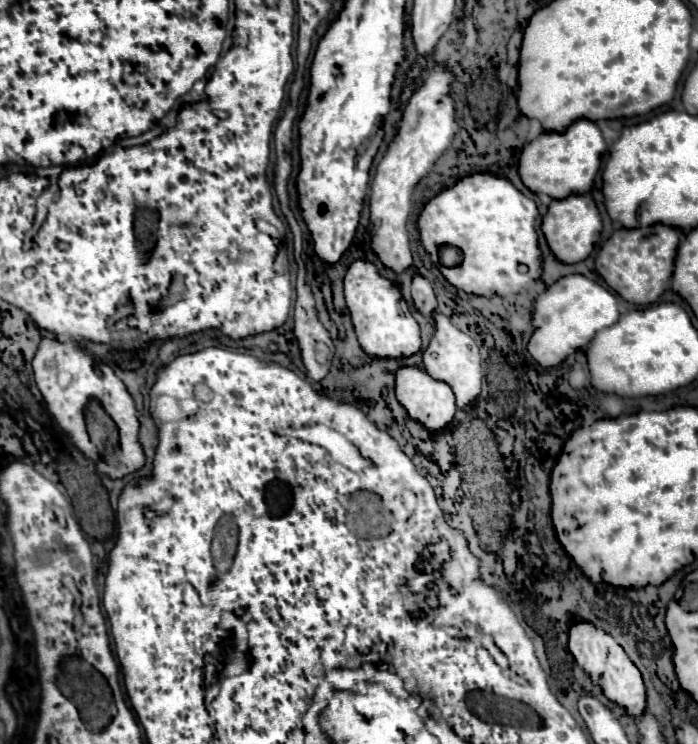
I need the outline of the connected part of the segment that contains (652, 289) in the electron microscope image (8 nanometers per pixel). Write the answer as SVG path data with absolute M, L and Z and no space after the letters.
M656 224L648 228L634 228L634 230L616 230L612 238L600 248L596 256L596 272L604 278L604 282L618 292L630 304L654 304L660 294L666 290L674 258L678 250L678 234L674 228Z

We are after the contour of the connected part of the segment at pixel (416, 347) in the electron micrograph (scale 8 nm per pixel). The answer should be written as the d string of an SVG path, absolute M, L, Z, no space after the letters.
M356 260L350 264L344 276L346 306L352 316L352 324L362 350L374 358L410 358L422 350L420 328L390 280L382 278L370 262Z

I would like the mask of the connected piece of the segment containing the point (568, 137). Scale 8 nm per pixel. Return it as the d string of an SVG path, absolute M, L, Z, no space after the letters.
M576 120L566 134L542 132L534 142L528 142L520 154L518 174L528 190L534 194L548 194L550 198L566 198L570 194L586 194L600 168L600 156L606 144L600 128L590 120Z

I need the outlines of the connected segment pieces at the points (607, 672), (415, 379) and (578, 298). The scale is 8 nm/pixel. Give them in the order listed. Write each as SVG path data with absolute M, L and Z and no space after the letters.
M574 622L570 628L570 642L568 648L576 660L576 664L590 676L594 686L600 686L604 696L622 706L628 716L638 718L642 710L646 710L646 688L642 682L640 670L628 660L626 652L616 644L616 640L606 634L602 628L596 628L590 622Z
M400 368L396 372L396 398L406 408L408 416L416 422L420 422L430 434L440 436L454 420L456 404L454 394L446 382L438 382L426 374L426 370L420 368Z
M580 274L564 276L534 300L534 314L532 314L534 332L528 340L528 352L542 368L554 368L554 366L562 364L568 356L572 356L576 350L582 350L600 328L612 326L618 320L618 316L620 316L618 314L618 302L610 290L606 290L604 286L600 286L592 280L588 280L586 276L580 276Z

